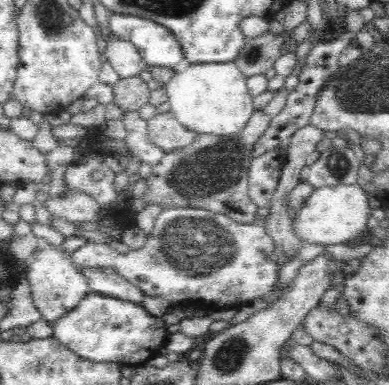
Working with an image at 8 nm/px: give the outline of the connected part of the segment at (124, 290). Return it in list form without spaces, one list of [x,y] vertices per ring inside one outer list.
[[[87,267],[83,268],[83,276],[85,276],[88,288],[92,292],[135,302],[137,305],[144,305],[143,292],[113,270],[109,273],[103,273],[97,267]]]

